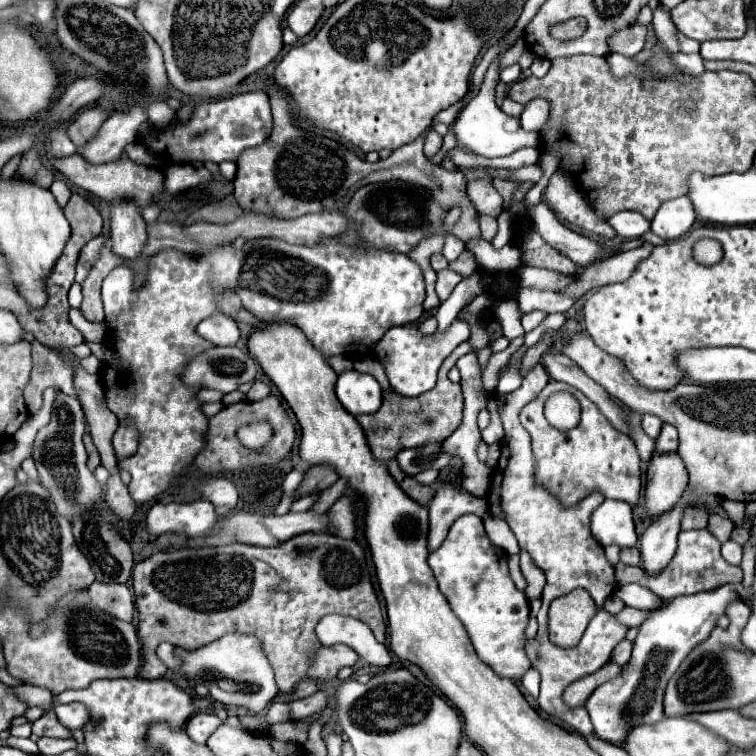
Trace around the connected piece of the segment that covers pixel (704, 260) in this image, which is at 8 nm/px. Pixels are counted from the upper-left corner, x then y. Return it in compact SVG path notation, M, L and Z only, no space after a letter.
M700 240L694 248L694 258L700 264L716 264L722 256L722 248L716 240Z

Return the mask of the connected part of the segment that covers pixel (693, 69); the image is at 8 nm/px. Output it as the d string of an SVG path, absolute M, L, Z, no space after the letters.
M672 54L672 62L682 74L688 76L700 76L706 70L700 54Z

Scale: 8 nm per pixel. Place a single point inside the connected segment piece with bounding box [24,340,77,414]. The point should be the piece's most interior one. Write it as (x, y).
(50, 370)

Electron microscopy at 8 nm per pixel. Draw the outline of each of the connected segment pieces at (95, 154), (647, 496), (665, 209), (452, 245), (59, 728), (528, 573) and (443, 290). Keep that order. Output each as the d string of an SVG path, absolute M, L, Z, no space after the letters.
M132 106L128 112L114 112L78 154L90 164L104 164L118 160L126 144L136 140L136 130L146 122L146 110L142 106Z
M678 452L654 456L648 462L646 470L646 490L644 490L644 508L654 518L676 506L684 488L688 484L688 472Z
M680 196L660 206L652 220L652 232L664 240L676 240L690 230L694 220L696 212L692 212L692 204L688 204L686 196Z
M450 234L450 236L446 238L444 250L442 250L444 258L446 258L446 260L456 260L462 252L464 252L464 242L462 242L460 238L456 238L456 236L452 236L452 234Z
M54 712L44 714L42 718L38 718L32 724L32 732L36 736L52 736L52 738L72 738L72 732L68 728L64 728L58 720Z
M520 552L520 568L522 568L522 574L528 582L526 586L526 596L528 598L538 598L542 594L542 588L546 584L546 576L544 572L534 564L534 560L530 558L528 552Z
M448 270L438 272L438 282L436 282L436 294L438 294L438 298L446 300L460 280L462 280L462 276L456 274L456 272L448 272Z

